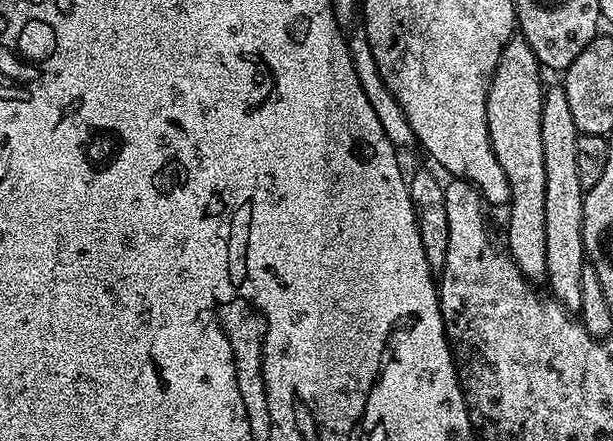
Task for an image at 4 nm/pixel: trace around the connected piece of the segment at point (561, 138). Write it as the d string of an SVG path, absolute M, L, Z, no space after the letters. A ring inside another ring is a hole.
M564 85L549 86L545 92L541 109L541 131L543 132L543 156L545 157L545 215L547 216L547 268L544 281L549 282L548 290L566 310L577 312L583 300L583 268L587 265L585 245L583 244L583 204L585 192L583 184L579 184L579 171L576 150L578 129L575 120L571 120L571 107L567 104L567 92Z

